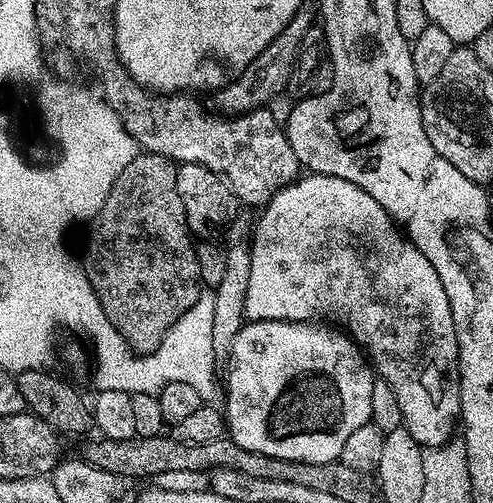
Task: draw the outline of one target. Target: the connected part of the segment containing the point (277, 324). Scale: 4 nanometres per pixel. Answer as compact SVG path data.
M254 319L246 321L239 329L235 337L235 345L231 345L231 357L223 367L223 399L225 395L225 407L223 406L223 418L227 428L228 438L235 441L243 449L251 449L255 453L267 453L267 457L279 457L287 461L303 461L304 463L336 463L343 453L343 445L347 437L359 429L359 425L371 420L371 389L375 372L364 350L358 347L344 330L333 325L320 327L320 322L306 321L267 321L266 319Z

